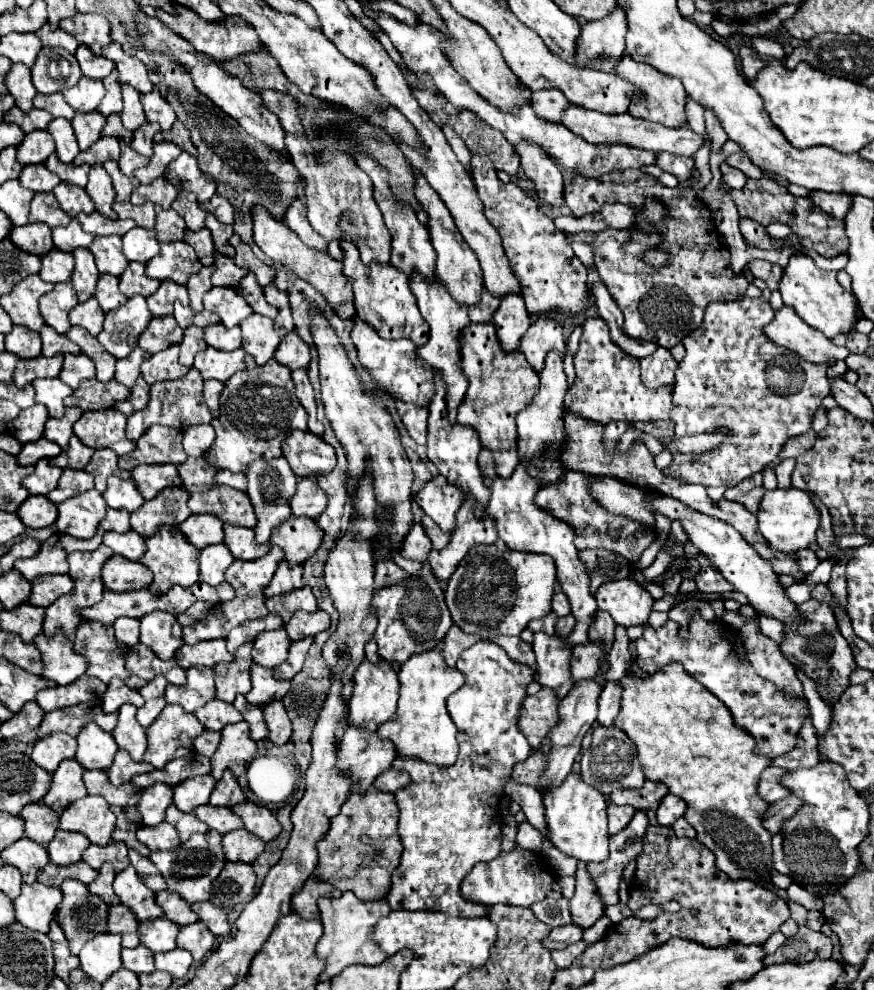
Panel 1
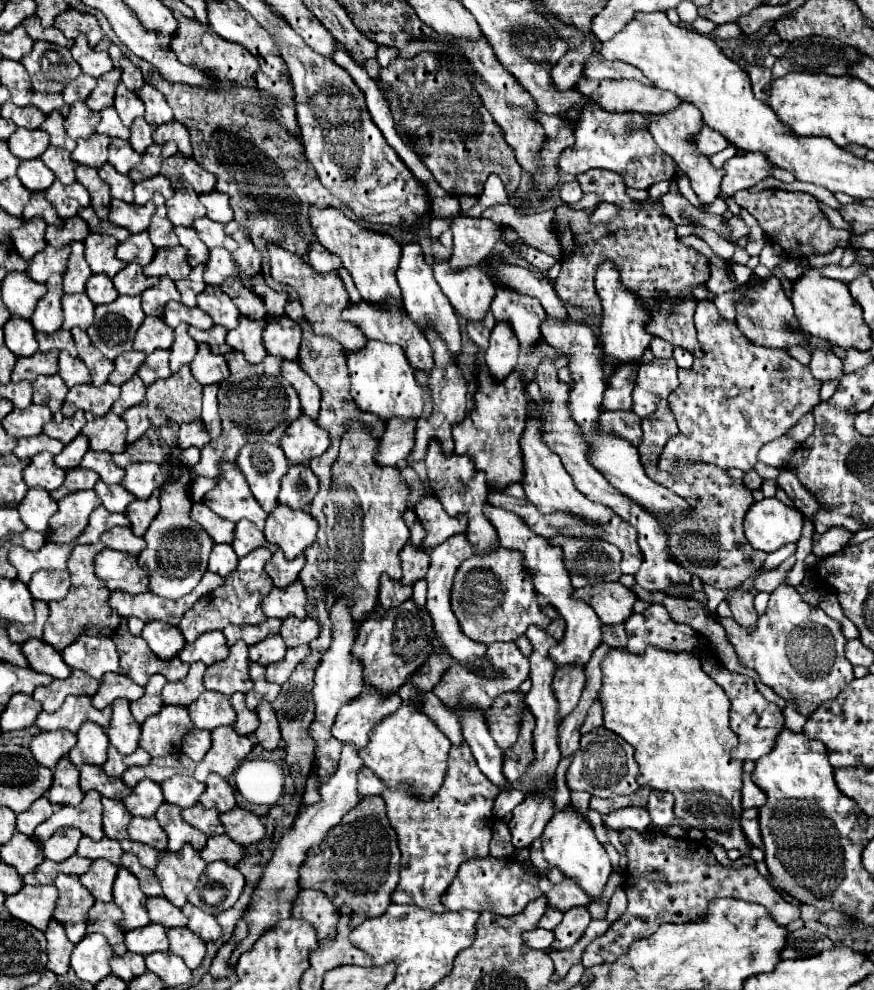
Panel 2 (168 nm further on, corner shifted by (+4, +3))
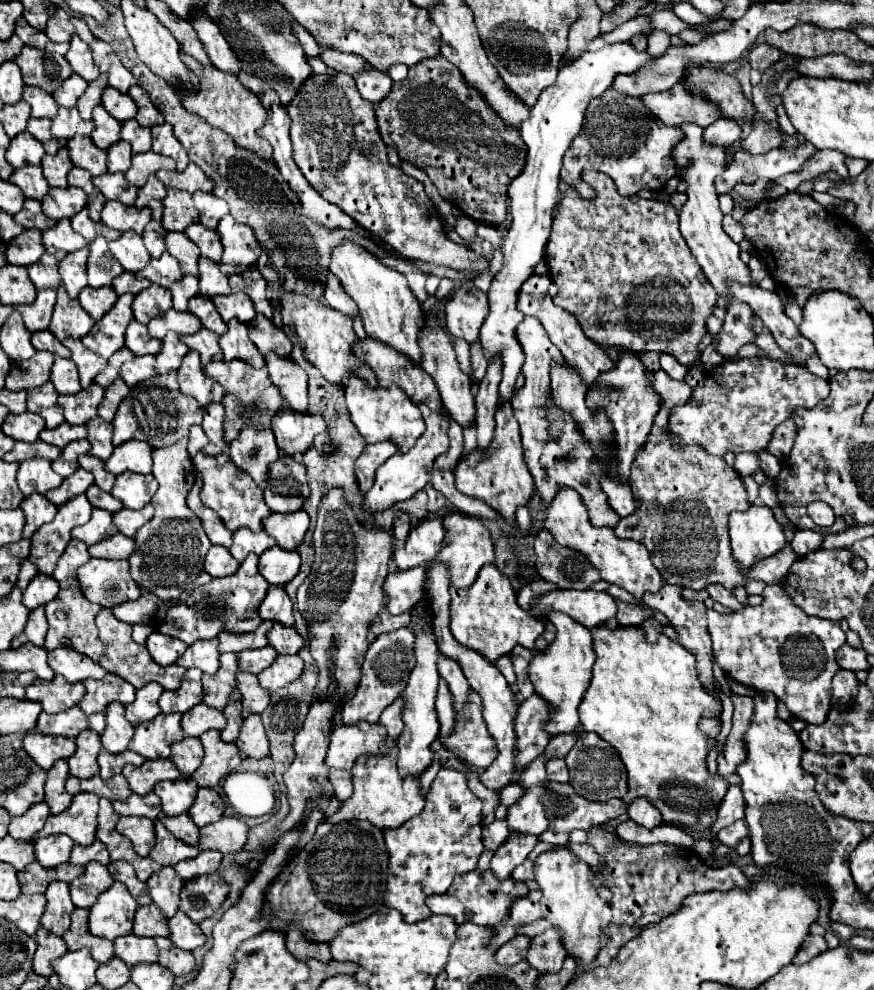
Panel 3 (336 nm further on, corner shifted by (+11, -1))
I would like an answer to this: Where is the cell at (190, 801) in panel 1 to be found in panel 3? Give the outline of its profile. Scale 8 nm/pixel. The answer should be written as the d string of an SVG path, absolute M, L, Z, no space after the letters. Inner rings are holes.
M191 777L179 781L161 781L155 785L155 793L161 799L161 807L165 815L181 815L187 813L197 795L197 785L193 785Z

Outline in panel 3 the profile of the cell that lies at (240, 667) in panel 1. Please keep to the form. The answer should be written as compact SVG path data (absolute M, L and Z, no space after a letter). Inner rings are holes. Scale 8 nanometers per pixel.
M223 653L219 657L221 667L215 675L203 675L203 703L223 709L229 701L240 701L241 694L235 687L237 673L237 655Z

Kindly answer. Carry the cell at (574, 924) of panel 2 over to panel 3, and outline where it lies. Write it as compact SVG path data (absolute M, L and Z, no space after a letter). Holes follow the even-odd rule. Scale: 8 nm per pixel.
M547 929L545 933L533 937L533 945L529 949L529 965L533 965L539 973L555 973L561 969L567 949L563 945L561 931Z

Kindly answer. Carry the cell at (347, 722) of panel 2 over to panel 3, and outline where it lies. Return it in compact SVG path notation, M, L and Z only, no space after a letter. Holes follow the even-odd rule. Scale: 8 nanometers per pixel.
M359 721L357 725L339 723L333 727L329 749L325 761L337 769L351 769L353 761L359 755L373 755L385 751L385 735L387 729L377 723L369 725L367 721Z

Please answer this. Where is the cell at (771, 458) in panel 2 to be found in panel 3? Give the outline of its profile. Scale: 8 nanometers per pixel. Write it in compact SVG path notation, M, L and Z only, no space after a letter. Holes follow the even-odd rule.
M739 453L735 457L735 469L739 475L753 475L759 471L759 453Z

